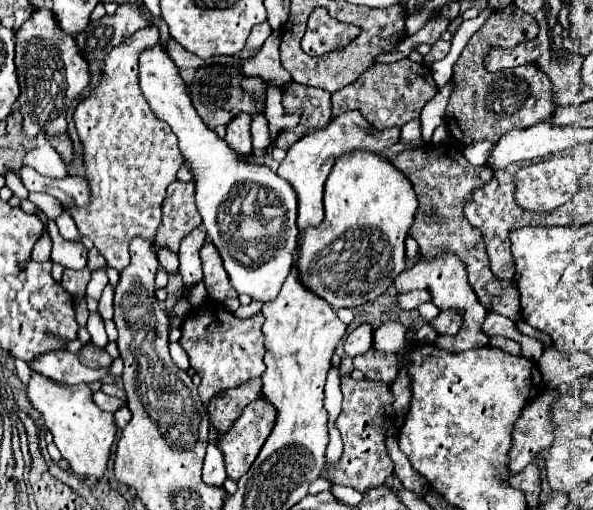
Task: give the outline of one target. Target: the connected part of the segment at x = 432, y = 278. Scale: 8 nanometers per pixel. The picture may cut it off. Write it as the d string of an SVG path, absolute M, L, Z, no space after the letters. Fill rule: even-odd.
M445 254L445 256L437 256L437 260L417 260L417 264L405 272L401 272L401 276L397 276L397 280L393 282L393 286L397 288L399 294L403 292L411 292L411 290L429 290L429 294L433 296L433 304L441 310L447 308L459 308L463 310L465 316L465 324L461 326L461 330L455 336L445 336L443 342L437 342L439 348L449 350L449 352L461 352L461 350L469 350L469 348L481 348L489 344L487 334L481 330L485 316L489 314L489 310L479 302L479 298L475 296L473 288L467 282L465 276L465 266L461 266L461 262L457 260L457 256L453 254Z

